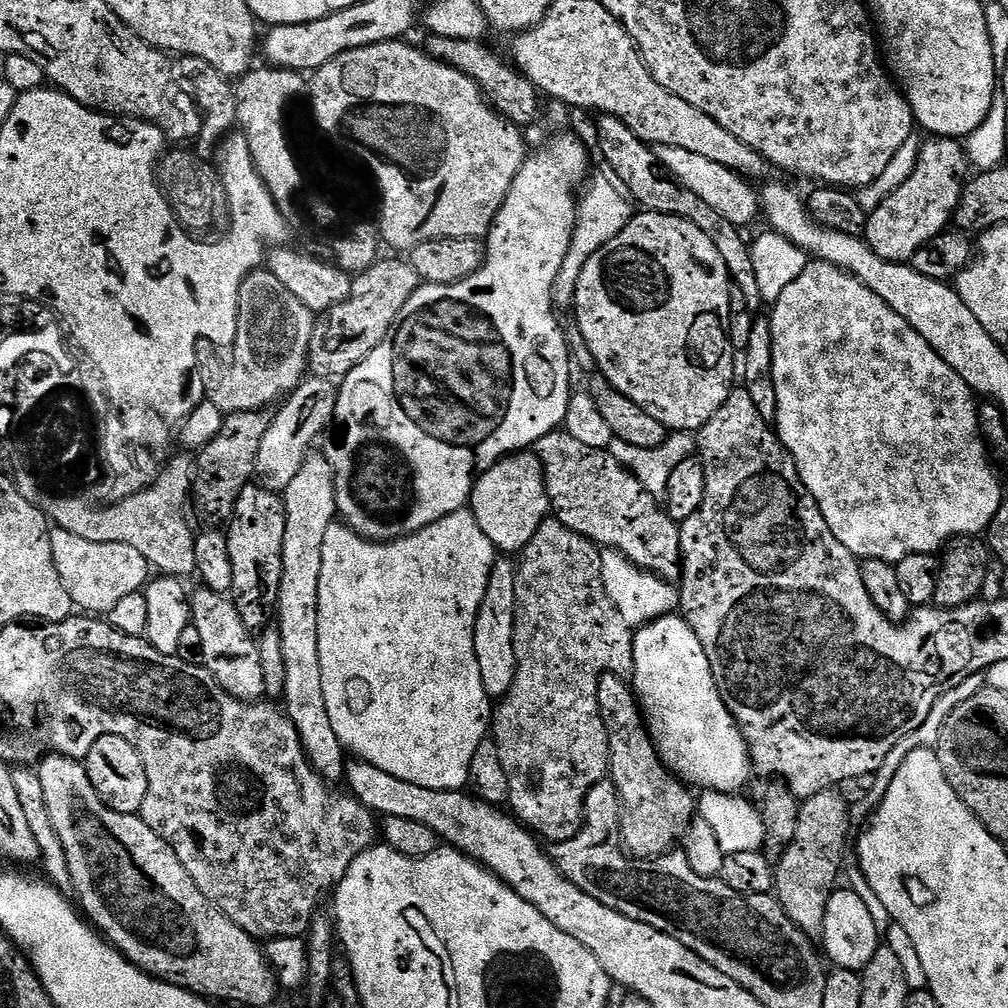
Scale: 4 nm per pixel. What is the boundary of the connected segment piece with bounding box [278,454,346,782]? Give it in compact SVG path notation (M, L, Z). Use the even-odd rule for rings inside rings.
M309 454L298 469L297 476L282 493L286 514L286 538L282 546L282 582L278 605L278 631L282 638L282 662L286 666L286 682L282 693L282 707L288 713L294 730L302 742L308 761L323 780L343 781L346 776L346 750L334 734L330 713L326 711L326 693L322 690L322 658L318 658L318 582L322 578L322 542L326 542L326 530L337 519L336 479L330 470L330 462L323 454Z

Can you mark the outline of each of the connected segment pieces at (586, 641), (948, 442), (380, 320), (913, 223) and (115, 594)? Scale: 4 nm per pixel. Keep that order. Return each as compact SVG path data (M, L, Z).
M545 519L544 525L534 534L532 541L524 547L522 559L516 569L516 621L514 622L514 654L516 655L516 677L514 686L495 705L494 715L490 721L490 736L496 741L498 755L502 757L502 766L506 769L506 778L510 778L510 794L508 804L510 812L525 828L537 837L548 842L569 840L580 833L584 827L584 800L588 791L609 775L608 770L608 735L606 726L600 717L600 703L596 695L600 685L600 677L609 676L631 677L632 674L632 642L634 629L618 614L614 602L610 602L610 594L606 594L606 586L602 582L601 549L582 534L570 530L560 520Z
M813 259L805 263L802 274L798 274L798 278L786 286L782 298L771 305L770 312L774 394L778 394L774 431L784 443L784 449L792 455L800 480L822 510L822 518L826 518L834 538L838 538L838 542L842 542L842 546L846 546L846 550L850 550L860 560L884 560L887 564L895 565L910 554L939 553L955 536L979 537L987 533L994 514L998 514L1000 504L1006 498L1006 492L1000 485L1000 476L996 473L995 466L984 453L986 444L982 439L978 404L975 404L977 401L972 389L966 386L962 378L958 378L955 370L942 362L942 358L938 358L926 338L922 338L922 334L918 334L918 330L914 330L914 326L910 326L902 314L890 310L890 306L886 306L886 302L882 302L874 290L838 266L827 264L825 260Z
M377 259L353 279L350 294L338 306L319 313L310 338L308 372L323 380L343 378L358 366L390 334L402 306L420 289L418 270L407 259Z
M945 136L925 139L910 178L898 186L898 190L894 190L886 202L867 213L862 239L870 246L870 250L874 250L874 254L886 262L908 264L918 249L941 235L953 223L956 208L964 196L964 171L969 171L969 168L970 160L961 141Z
M51 529L54 566L70 594L73 605L84 614L107 614L129 594L141 591L150 579L150 566L134 546L118 542L86 542L78 534Z

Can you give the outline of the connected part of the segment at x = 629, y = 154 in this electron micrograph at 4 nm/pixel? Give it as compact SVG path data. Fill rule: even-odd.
M607 114L601 115L597 120L600 121L596 124L596 144L604 155L603 163L610 165L622 178L631 199L645 212L670 214L694 222L694 226L698 226L698 230L702 230L702 234L706 234L710 242L718 246L718 254L722 254L722 262L726 262L726 270L732 279L735 291L746 298L746 306L753 314L759 313L762 301L754 274L754 258L749 241L747 239L744 241L740 237L741 229L737 225L726 222L726 218L722 218L722 214L716 213L710 205L702 202L698 194L686 190L686 186L682 186L682 182L678 182L678 178L674 178L670 170L662 166L655 151L645 144L642 138L638 138L638 134L634 134L634 130L626 126L626 122Z

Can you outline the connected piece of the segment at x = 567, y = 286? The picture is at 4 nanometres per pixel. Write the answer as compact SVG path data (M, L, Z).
M600 174L591 177L590 183L579 197L576 206L576 229L572 235L570 250L566 250L562 270L558 270L558 278L552 287L552 303L557 309L571 309L575 305L578 278L582 278L586 262L590 262L590 258L594 258L594 254L598 254L598 250L602 250L602 246L610 242L610 238L618 238L618 234L622 234L622 230L632 220L633 215L634 204L631 199L618 194Z

